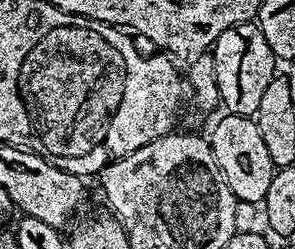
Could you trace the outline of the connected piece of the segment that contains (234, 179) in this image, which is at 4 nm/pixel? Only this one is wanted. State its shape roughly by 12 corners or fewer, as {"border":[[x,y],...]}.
{"border":[[226,113],[208,140],[239,201],[265,202],[276,166],[254,117]]}

